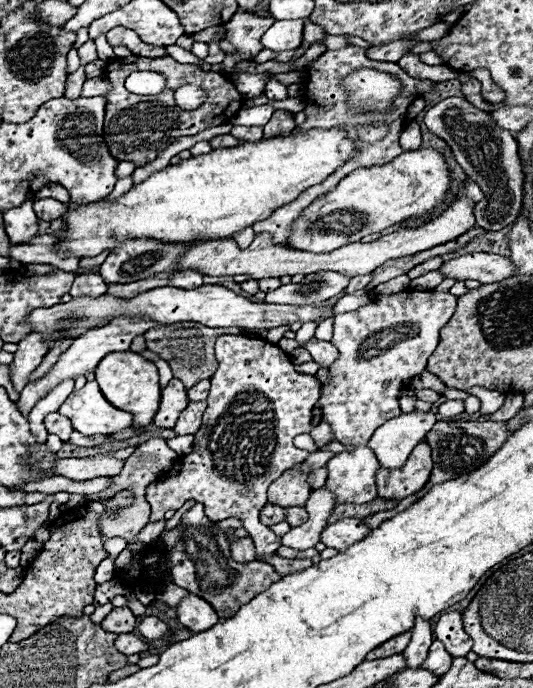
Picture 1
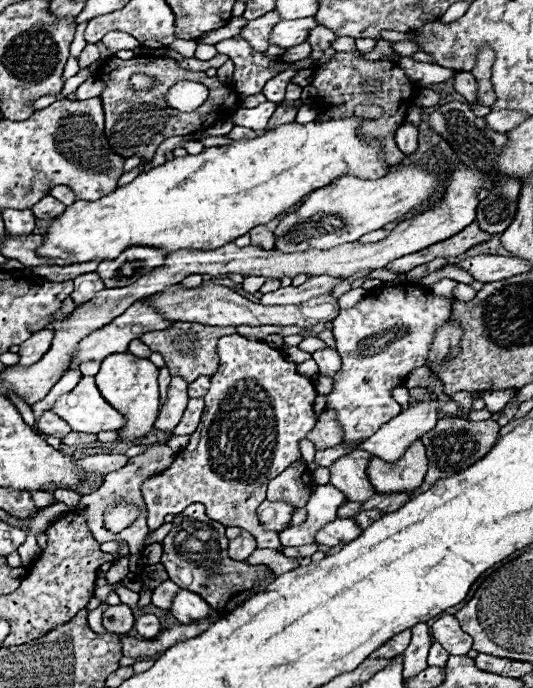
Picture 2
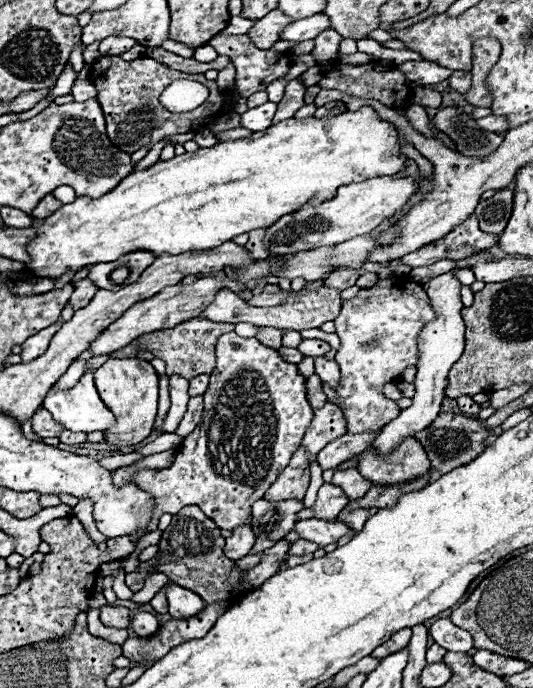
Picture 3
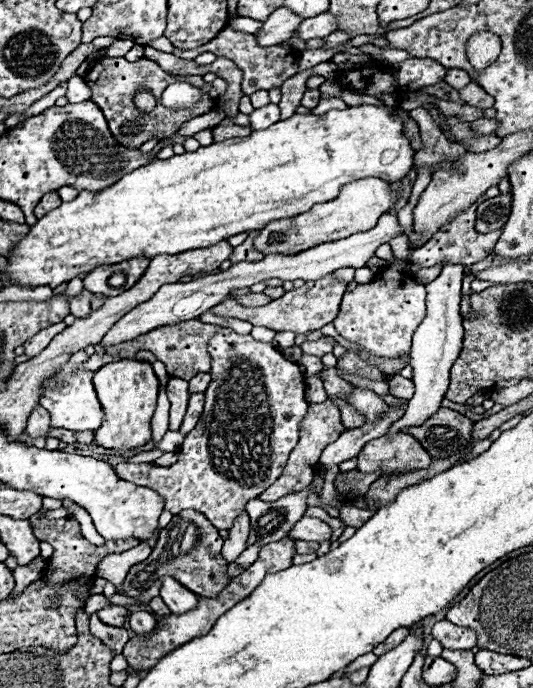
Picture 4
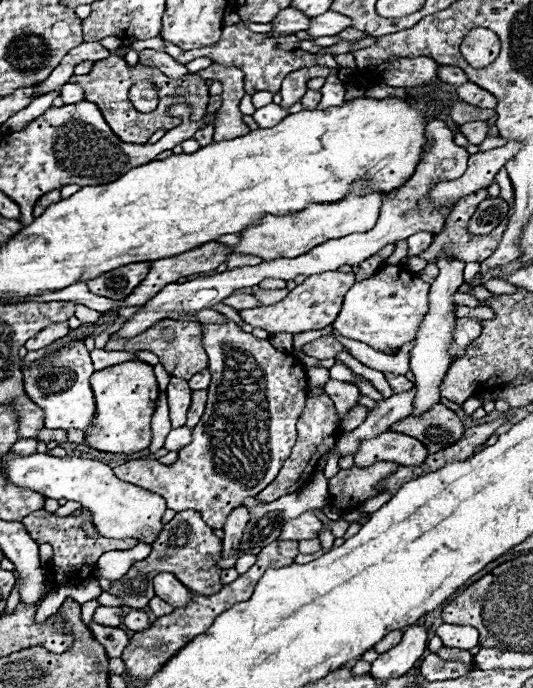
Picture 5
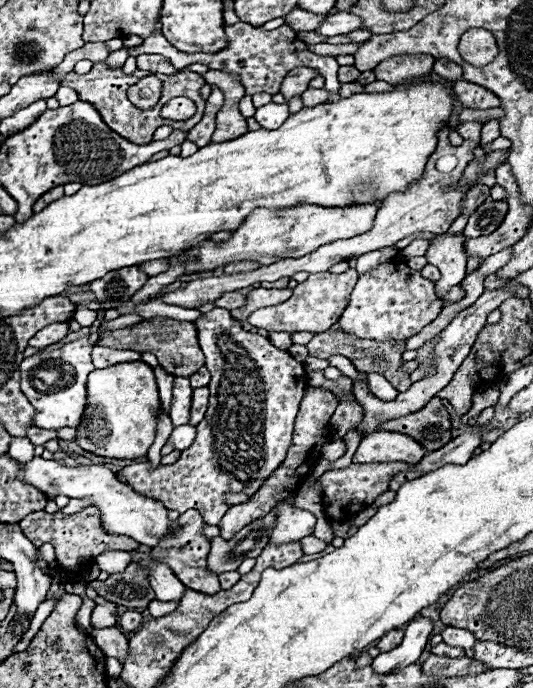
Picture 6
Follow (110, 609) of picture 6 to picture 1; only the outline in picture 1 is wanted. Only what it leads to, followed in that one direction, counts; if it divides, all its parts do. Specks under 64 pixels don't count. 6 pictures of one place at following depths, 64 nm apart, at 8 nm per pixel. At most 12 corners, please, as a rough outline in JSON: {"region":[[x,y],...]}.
{"region":[[128,606],[114,608],[102,622],[104,630],[126,634],[136,628]]}

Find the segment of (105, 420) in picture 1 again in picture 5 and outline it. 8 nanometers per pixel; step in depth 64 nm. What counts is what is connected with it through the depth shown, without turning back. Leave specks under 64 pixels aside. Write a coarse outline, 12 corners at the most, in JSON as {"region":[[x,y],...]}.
{"region":[[84,342],[24,370],[46,428],[94,424]]}

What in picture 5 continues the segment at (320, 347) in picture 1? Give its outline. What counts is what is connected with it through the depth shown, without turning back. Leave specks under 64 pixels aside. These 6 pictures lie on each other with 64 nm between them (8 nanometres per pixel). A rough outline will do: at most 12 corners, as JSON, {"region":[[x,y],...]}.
{"region":[[332,380],[324,392],[334,400],[340,420],[356,406],[358,386]]}

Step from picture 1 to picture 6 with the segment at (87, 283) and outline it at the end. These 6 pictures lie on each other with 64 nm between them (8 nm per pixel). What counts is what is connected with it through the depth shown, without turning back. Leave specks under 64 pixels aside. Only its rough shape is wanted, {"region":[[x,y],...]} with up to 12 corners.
{"region":[[78,308],[74,318],[82,326],[92,326],[98,312]]}

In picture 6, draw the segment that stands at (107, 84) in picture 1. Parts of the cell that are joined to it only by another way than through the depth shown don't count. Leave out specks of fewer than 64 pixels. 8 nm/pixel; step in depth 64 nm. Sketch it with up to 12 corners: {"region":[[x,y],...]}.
{"region":[[60,86],[56,92],[60,106],[78,100],[78,92]]}

